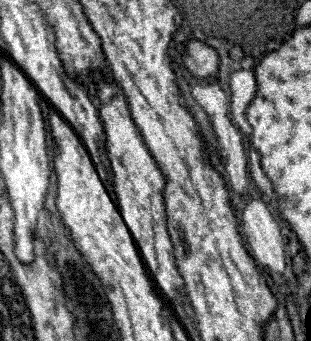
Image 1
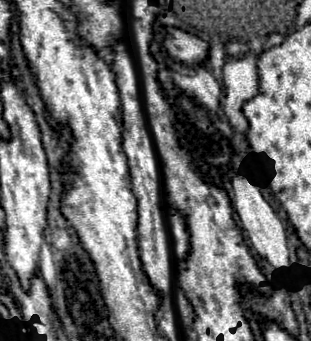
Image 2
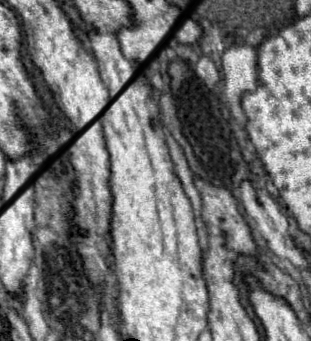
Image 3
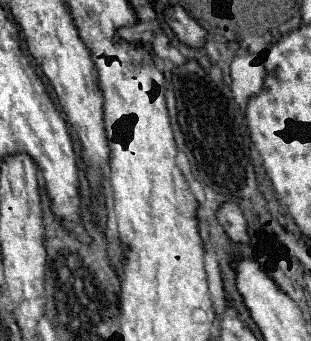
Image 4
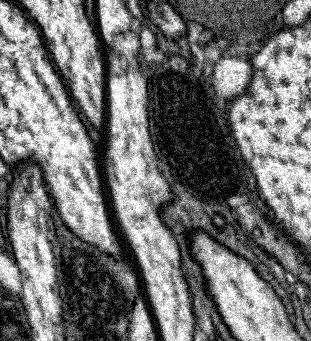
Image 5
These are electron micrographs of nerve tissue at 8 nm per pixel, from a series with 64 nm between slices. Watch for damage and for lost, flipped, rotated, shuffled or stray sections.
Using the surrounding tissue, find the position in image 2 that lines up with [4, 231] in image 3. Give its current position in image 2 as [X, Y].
[18, 237]

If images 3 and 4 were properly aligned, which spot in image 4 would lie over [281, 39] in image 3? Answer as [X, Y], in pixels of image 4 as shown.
[289, 46]

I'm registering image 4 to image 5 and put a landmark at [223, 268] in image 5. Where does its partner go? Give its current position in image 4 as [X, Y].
[238, 264]

